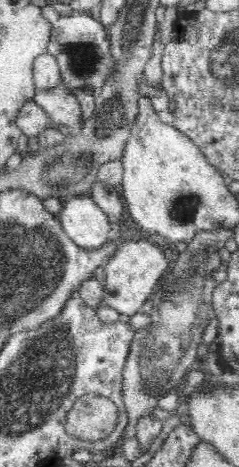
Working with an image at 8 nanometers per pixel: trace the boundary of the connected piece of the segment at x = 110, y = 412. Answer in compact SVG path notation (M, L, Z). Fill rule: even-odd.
M86 393L74 399L62 430L69 437L94 442L109 436L119 424L119 409L107 396Z

